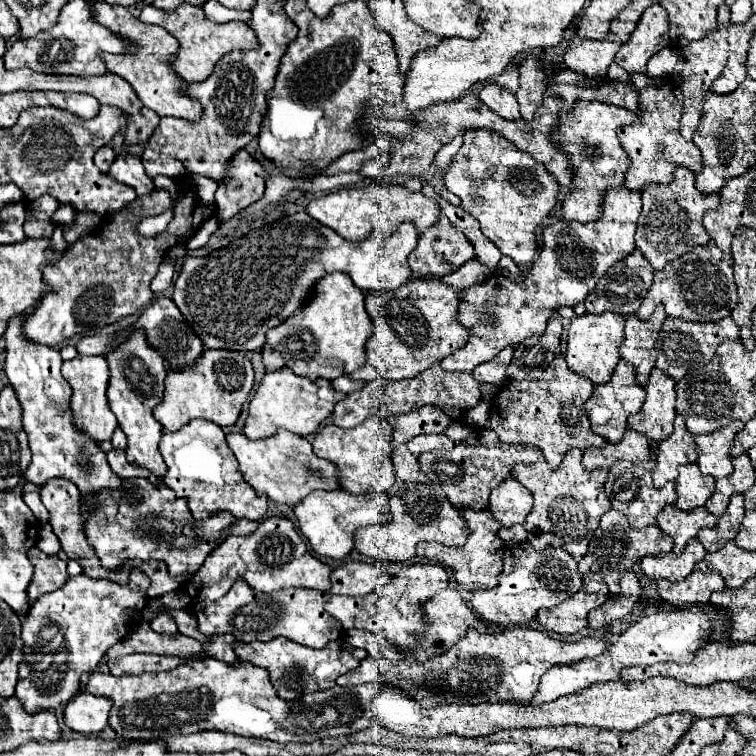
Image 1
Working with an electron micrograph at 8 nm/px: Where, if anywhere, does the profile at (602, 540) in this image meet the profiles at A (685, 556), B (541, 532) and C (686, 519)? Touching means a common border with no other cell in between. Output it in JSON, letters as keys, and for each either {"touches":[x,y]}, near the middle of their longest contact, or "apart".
{"A":{"touches":[655,554]},"B":{"touches":[593,534]},"C":{"touches":[667,533]}}

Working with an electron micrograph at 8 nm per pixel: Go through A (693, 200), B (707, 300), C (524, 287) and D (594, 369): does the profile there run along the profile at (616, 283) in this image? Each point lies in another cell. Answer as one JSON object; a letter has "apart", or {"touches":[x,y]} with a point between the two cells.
{"A":{"touches":[645,257]},"B":{"touches":[652,282]},"C":{"touches":[605,273]},"D":{"touches":[606,310]}}

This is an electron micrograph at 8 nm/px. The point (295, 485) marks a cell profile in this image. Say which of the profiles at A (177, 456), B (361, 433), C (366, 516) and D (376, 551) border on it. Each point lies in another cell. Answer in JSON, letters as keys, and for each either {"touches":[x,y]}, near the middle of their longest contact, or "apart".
{"A":{"touches":[240,471]},"B":{"touches":[327,461]},"C":{"touches":[315,490]},"D":"apart"}

